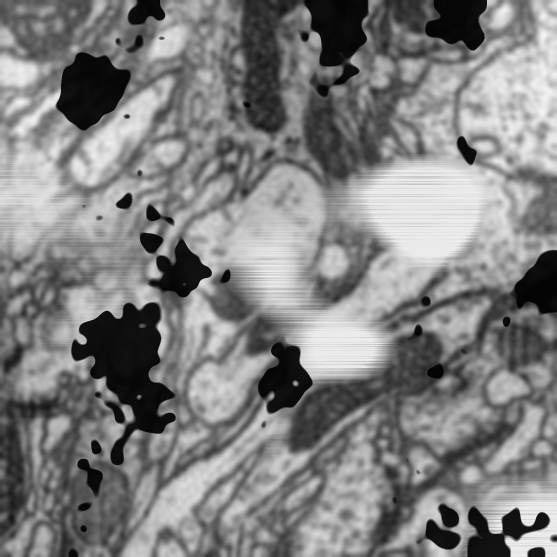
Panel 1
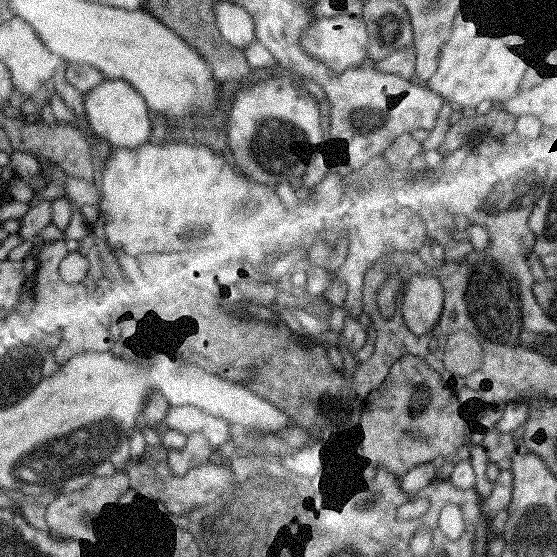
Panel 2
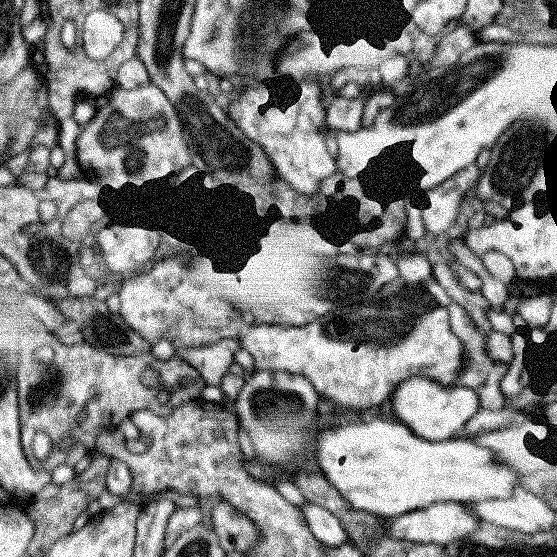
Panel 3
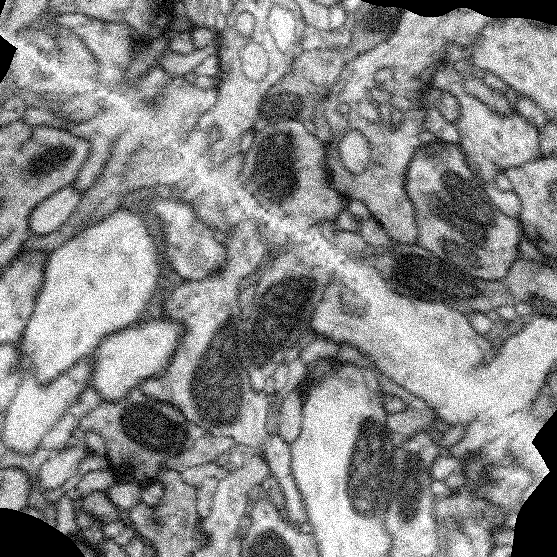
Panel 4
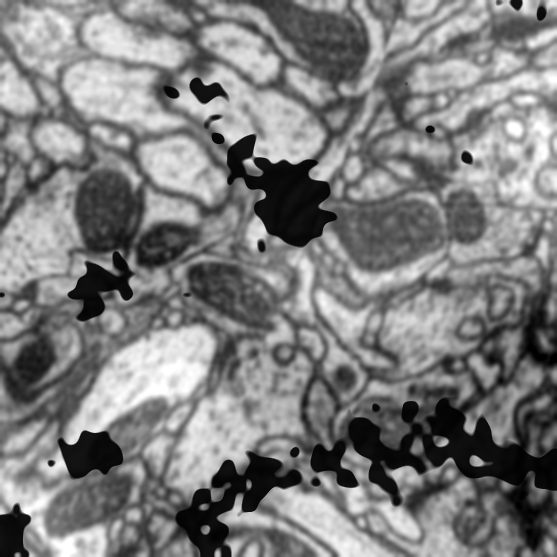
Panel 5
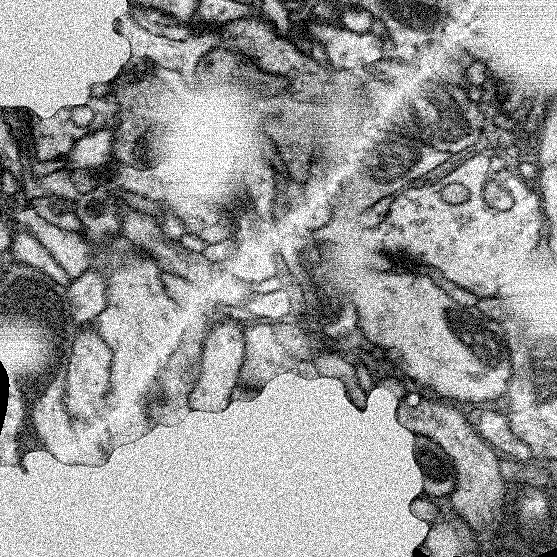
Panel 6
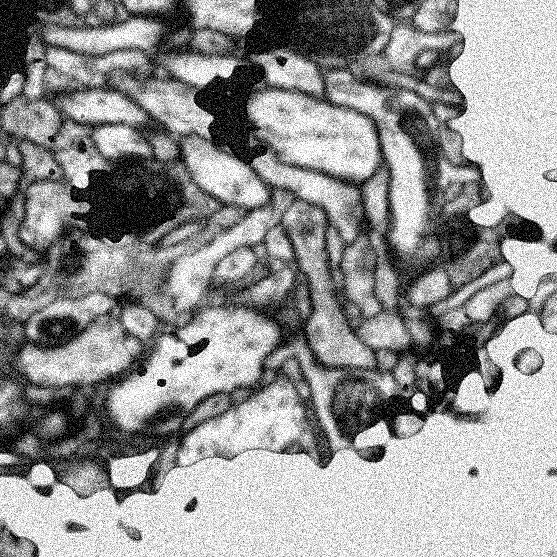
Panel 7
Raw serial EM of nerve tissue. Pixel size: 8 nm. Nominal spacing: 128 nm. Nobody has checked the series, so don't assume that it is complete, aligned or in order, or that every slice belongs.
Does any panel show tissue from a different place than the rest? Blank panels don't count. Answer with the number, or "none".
1

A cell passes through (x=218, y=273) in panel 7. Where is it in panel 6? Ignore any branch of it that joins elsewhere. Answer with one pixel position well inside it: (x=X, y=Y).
(x=276, y=304)

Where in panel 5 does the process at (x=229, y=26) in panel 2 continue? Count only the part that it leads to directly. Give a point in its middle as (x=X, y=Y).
(x=319, y=93)

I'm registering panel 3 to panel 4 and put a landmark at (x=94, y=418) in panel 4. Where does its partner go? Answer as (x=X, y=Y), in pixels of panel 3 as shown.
(x=484, y=398)

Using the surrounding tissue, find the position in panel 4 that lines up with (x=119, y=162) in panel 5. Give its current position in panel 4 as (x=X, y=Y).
(x=120, y=398)

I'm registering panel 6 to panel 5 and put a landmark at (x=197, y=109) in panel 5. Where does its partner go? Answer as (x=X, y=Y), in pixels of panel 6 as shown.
(x=165, y=407)

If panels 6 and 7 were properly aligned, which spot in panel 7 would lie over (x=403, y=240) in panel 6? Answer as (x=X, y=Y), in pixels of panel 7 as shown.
(x=268, y=383)

